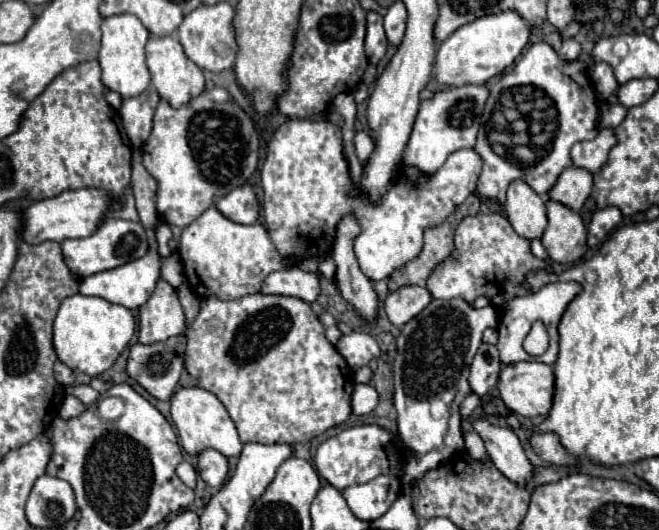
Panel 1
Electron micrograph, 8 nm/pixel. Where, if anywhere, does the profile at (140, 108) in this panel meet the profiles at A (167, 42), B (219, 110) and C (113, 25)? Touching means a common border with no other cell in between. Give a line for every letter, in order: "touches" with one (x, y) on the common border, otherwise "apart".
A: touches (156, 91)
B: touches (151, 127)
C: touches (138, 94)

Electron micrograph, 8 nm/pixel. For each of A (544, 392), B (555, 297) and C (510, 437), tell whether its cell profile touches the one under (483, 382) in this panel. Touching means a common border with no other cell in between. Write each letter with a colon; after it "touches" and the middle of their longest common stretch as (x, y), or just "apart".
A: touches (498, 376)
B: touches (498, 354)
C: apart

